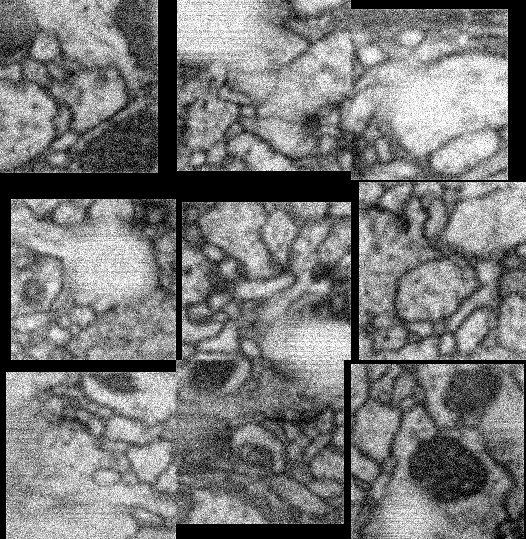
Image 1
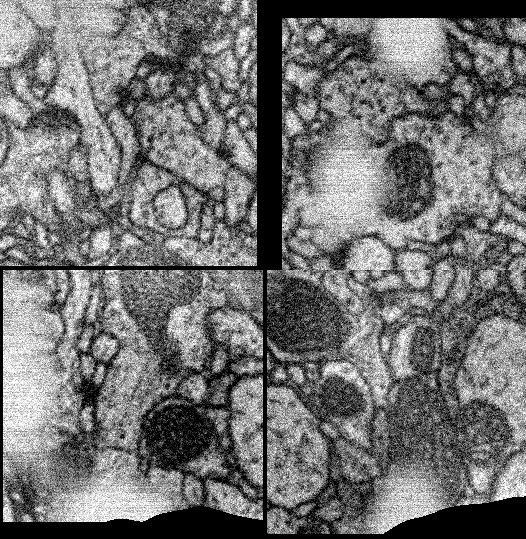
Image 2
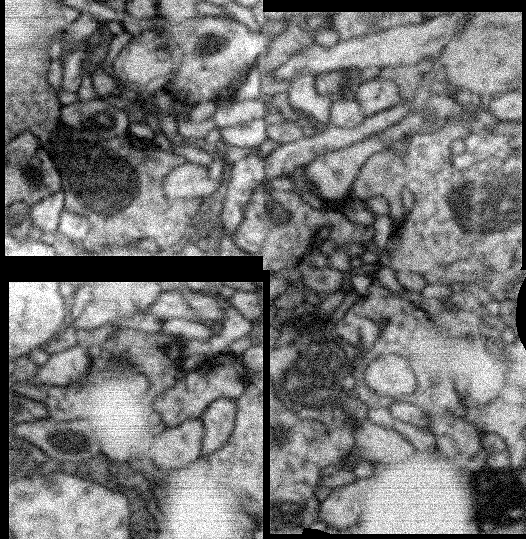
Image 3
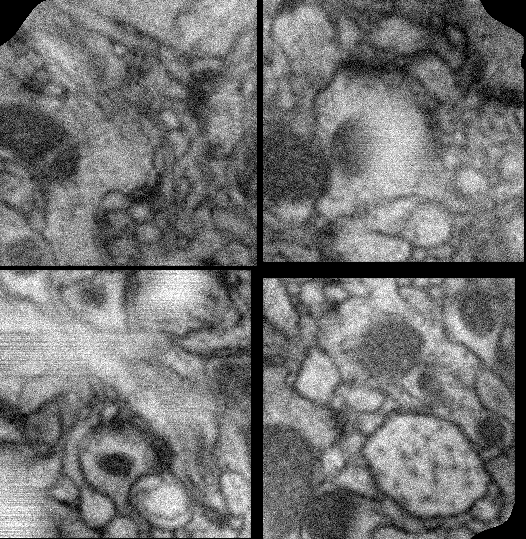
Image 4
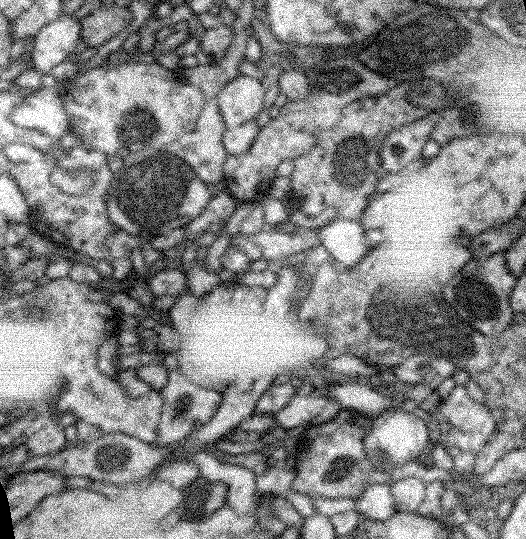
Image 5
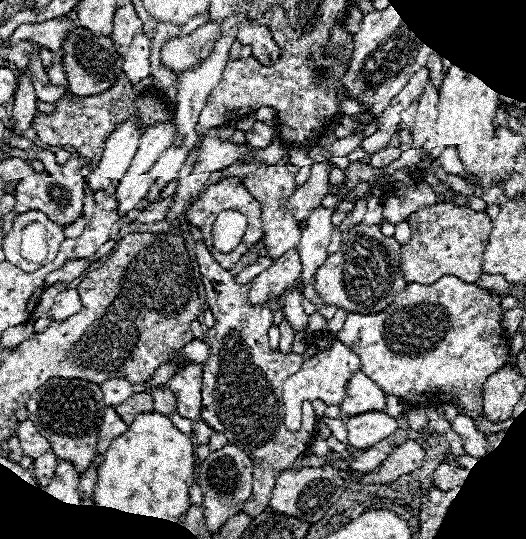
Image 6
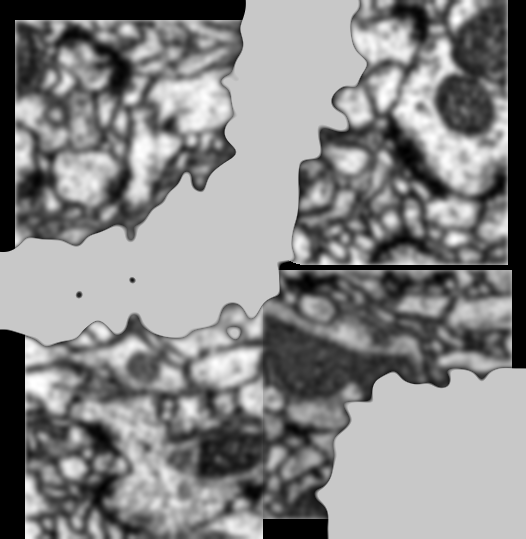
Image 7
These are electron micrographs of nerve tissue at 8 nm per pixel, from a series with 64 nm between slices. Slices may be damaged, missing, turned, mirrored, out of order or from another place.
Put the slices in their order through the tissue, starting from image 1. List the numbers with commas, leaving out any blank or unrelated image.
1, 2, 6, 7, 4, 5, 3

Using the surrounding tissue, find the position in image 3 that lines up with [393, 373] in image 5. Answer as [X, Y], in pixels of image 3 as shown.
[130, 124]

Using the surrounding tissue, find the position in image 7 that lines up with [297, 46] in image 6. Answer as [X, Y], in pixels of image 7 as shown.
[192, 459]

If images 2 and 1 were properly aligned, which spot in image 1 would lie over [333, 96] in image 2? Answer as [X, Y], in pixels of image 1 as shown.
[380, 223]

